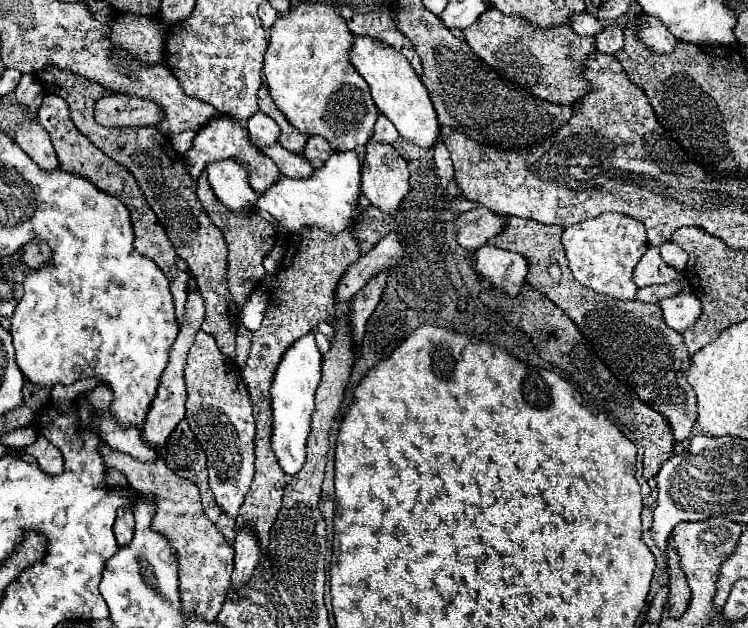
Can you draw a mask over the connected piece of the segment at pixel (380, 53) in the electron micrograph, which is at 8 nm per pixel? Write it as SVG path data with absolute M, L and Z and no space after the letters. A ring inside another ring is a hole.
M356 34L348 56L350 64L368 82L374 104L396 126L398 134L422 148L432 148L432 142L436 142L440 134L440 124L428 98L428 90L416 76L410 62L386 42L378 42L378 38L372 36L356 36Z

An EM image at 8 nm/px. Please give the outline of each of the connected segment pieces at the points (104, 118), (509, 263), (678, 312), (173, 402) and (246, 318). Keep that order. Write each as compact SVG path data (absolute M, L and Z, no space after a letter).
M104 96L94 104L94 118L100 126L156 126L160 108L142 98Z
M484 244L474 252L474 270L482 280L490 282L492 288L502 290L510 298L518 296L528 274L526 258L522 258L522 254L506 252L490 244Z
M682 290L680 294L662 300L660 308L664 312L664 320L676 332L686 332L700 316L700 302L692 290Z
M190 286L190 294L188 294L188 302L186 302L186 314L184 314L184 322L180 326L180 332L178 332L178 338L170 350L170 362L162 374L162 380L160 380L160 386L158 386L158 392L156 392L156 398L152 400L150 404L150 410L146 414L146 422L142 426L142 440L154 448L154 450L160 450L166 442L166 438L170 436L170 432L174 430L174 426L178 426L178 422L184 418L184 404L186 404L186 398L188 398L188 392L186 392L186 380L184 380L184 366L186 366L186 356L188 356L188 350L190 346L194 344L194 336L196 332L202 328L202 322L204 322L204 302L202 302L202 296L198 294L198 290L194 286Z
M255 290L242 308L240 323L244 324L246 328L250 328L250 330L258 330L258 326L261 326L268 305L269 296L266 292L268 291Z

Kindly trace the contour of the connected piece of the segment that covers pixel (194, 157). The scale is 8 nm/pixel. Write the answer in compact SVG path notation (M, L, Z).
M224 114L222 118L220 118L220 116L210 118L210 120L202 126L202 130L196 134L194 146L192 146L186 154L182 154L184 168L186 168L186 172L188 172L192 178L198 178L200 172L204 170L204 166L206 166L208 162L226 160L226 158L236 160L238 164L242 164L242 166L248 170L248 174L250 174L250 186L252 186L258 194L262 194L264 190L268 190L270 186L274 186L274 184L282 178L282 174L278 172L278 166L274 166L274 162L272 162L266 154L262 154L258 148L254 148L254 146L250 144L248 130L246 130L238 120L234 120L232 116L226 116L226 114Z

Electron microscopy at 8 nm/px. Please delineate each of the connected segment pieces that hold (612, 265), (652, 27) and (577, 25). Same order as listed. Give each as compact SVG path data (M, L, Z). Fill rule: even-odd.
M606 212L566 228L562 234L562 244L570 262L570 270L580 284L616 300L634 300L638 288L632 282L632 270L648 250L646 228L642 222L618 212Z
M642 14L642 22L638 24L638 36L650 50L658 54L670 52L676 46L676 38L666 30L666 26L662 26L658 18L652 18L648 14Z
M588 12L574 14L574 16L576 18L572 20L572 28L580 36L598 36L604 30L604 26L592 14L588 14Z

